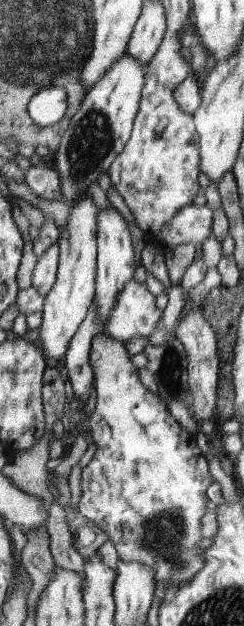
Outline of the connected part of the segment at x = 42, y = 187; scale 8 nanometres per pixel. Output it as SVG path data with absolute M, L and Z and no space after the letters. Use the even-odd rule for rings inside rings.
M35 165L24 172L24 182L33 191L33 194L45 200L60 200L61 186L59 174L52 166Z

